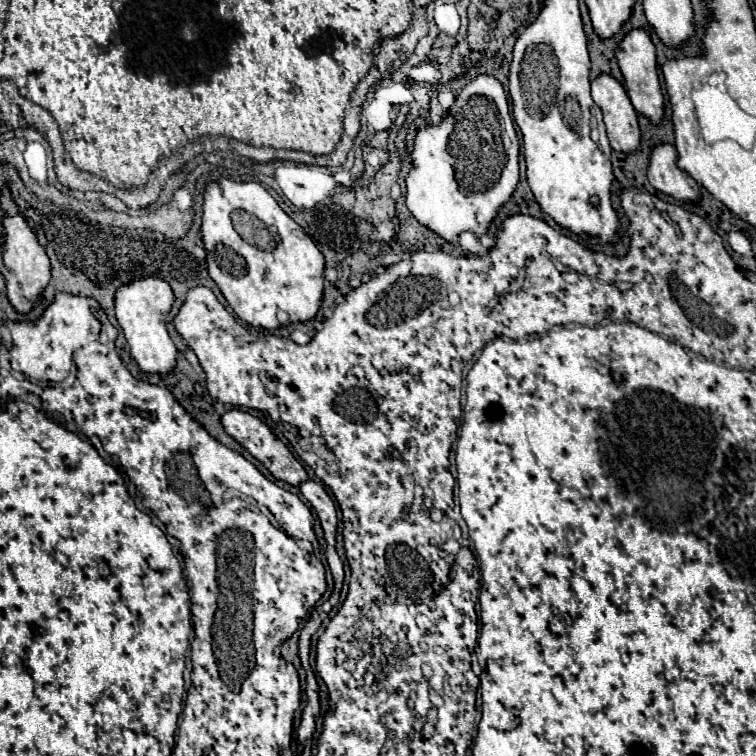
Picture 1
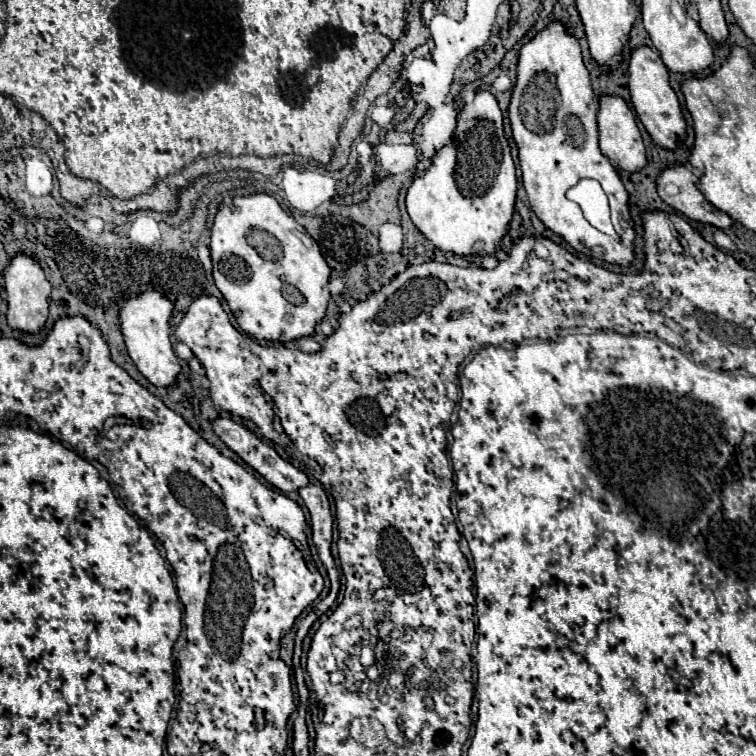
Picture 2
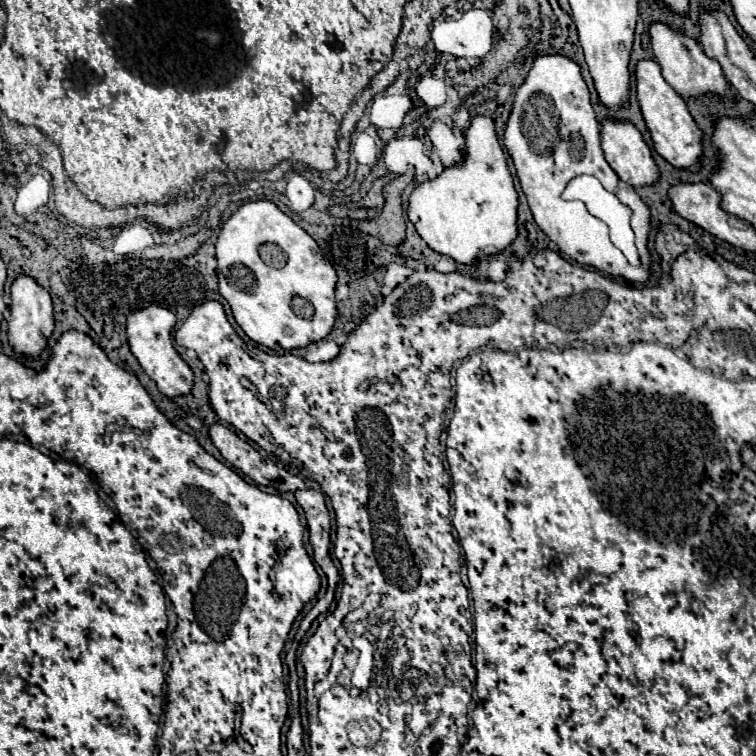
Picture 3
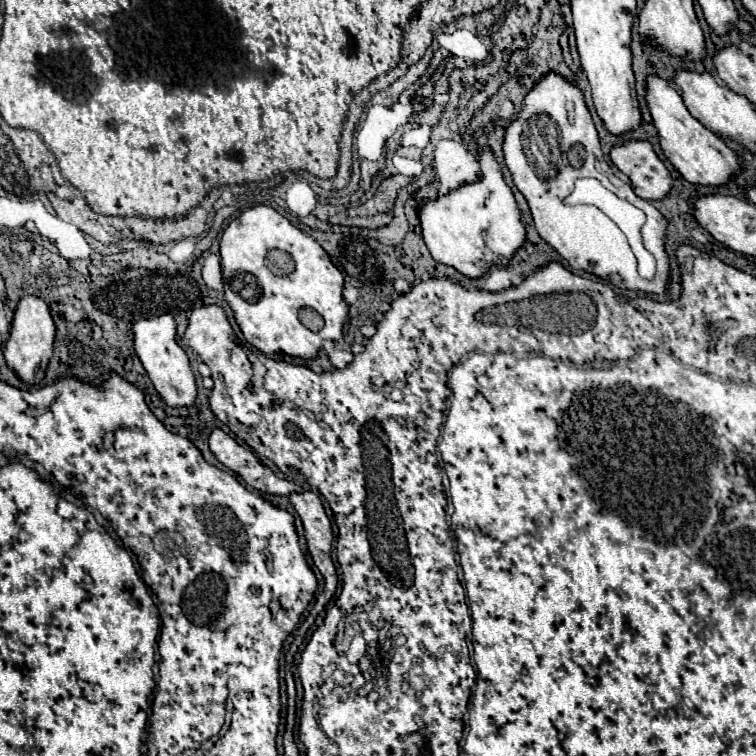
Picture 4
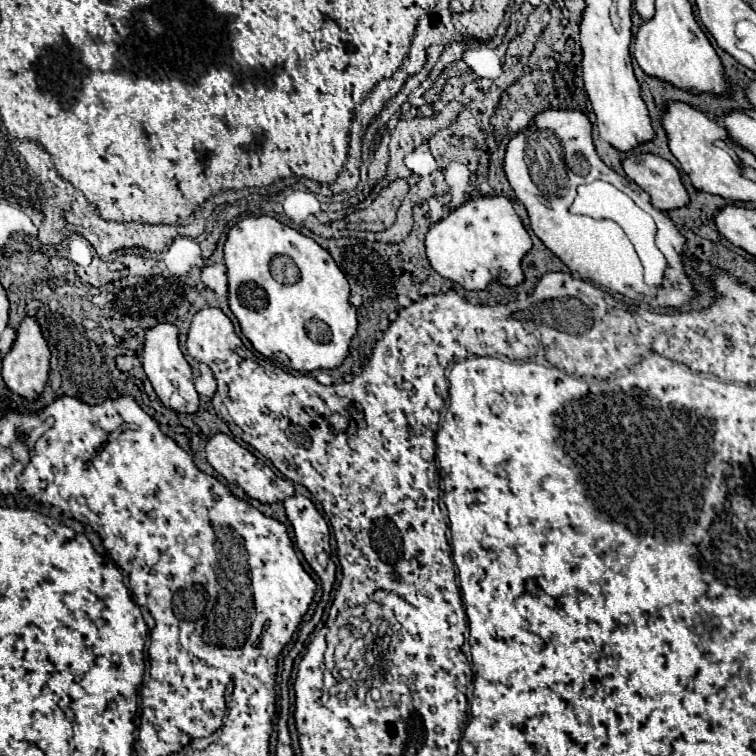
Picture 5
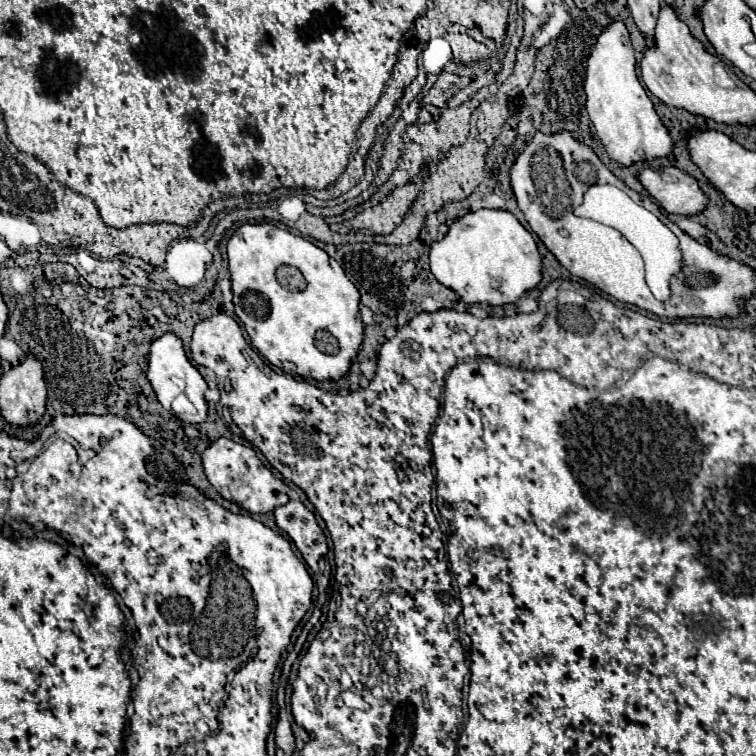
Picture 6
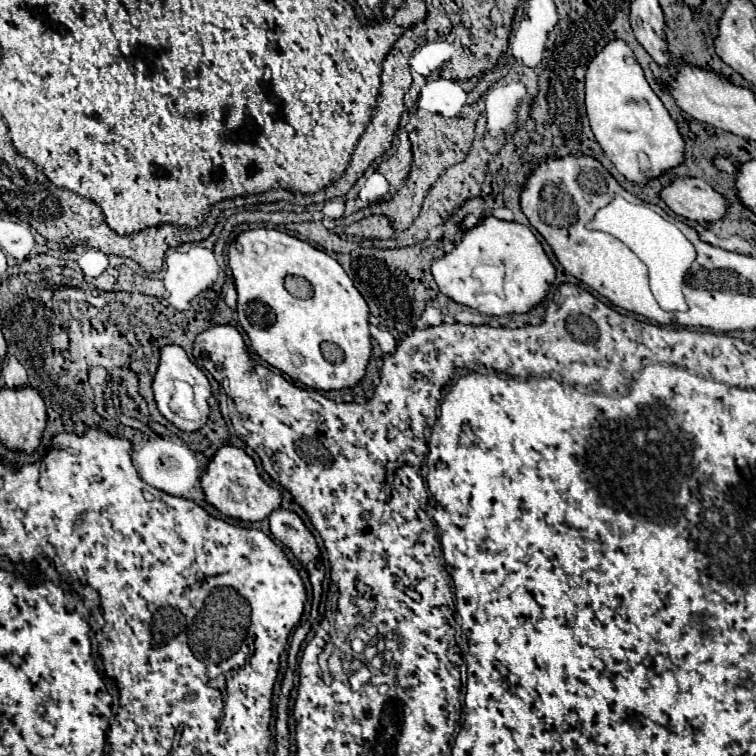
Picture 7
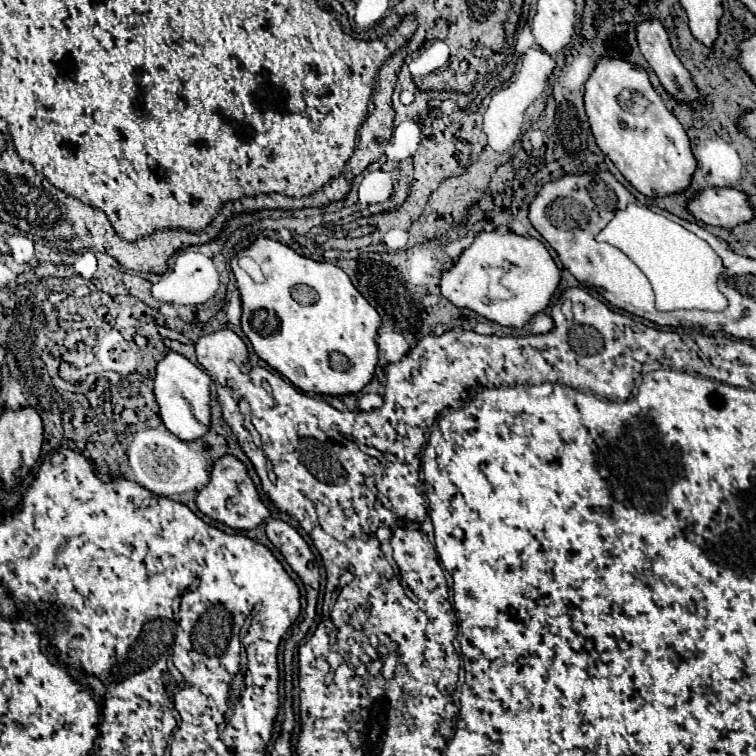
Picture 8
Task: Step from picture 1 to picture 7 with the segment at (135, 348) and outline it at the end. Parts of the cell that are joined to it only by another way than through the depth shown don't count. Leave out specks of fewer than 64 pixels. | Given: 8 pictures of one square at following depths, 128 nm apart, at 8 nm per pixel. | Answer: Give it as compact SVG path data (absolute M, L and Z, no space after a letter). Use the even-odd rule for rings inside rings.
M170 344L160 350L160 364L154 374L152 390L154 390L154 398L156 398L160 414L176 428L184 432L196 432L208 422L210 406L206 400L212 396L212 386L206 374L196 364L190 362L190 358L180 346Z

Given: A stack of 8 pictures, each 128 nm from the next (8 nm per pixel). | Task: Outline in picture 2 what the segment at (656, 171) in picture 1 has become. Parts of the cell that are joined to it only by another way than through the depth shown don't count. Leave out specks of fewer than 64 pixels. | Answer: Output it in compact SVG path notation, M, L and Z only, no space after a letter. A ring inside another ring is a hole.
M670 166L660 174L656 188L660 198L678 214L702 224L716 226L720 230L728 230L734 220L728 214L716 210L704 198L704 194L696 188L696 180L698 178L686 166Z

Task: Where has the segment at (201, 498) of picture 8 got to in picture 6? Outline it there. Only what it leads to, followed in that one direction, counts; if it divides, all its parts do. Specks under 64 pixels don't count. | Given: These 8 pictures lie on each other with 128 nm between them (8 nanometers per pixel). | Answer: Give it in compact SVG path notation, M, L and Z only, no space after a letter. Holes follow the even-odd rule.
M218 438L206 448L206 452L202 454L202 462L204 474L208 482L218 490L218 494L224 500L236 502L250 514L266 514L272 512L276 506L288 502L288 486L262 464L262 460L250 446L236 444L228 438Z

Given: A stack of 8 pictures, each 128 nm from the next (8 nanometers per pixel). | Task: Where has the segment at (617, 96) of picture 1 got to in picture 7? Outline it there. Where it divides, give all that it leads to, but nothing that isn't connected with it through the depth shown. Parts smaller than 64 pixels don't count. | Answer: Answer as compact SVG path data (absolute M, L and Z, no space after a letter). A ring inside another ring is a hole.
M676 178L660 196L678 216L696 222L722 220L728 208L726 198L700 178Z

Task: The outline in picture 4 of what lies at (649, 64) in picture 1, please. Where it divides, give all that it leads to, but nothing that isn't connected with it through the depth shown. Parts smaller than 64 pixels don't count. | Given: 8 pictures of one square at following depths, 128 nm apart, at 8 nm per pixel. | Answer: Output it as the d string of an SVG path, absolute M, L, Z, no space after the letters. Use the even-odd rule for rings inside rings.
M648 76L646 84L646 102L658 130L658 140L664 156L674 164L684 180L702 186L724 186L742 170L740 156L726 146L714 132L702 126L684 106L682 96L662 78Z

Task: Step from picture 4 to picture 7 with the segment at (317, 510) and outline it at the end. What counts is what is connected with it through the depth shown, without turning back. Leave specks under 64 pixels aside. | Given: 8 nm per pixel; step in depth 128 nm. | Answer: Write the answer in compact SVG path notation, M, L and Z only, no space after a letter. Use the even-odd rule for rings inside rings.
M278 508L270 514L270 532L276 540L280 540L286 548L292 550L292 554L300 560L300 564L306 568L310 584L312 584L312 604L320 604L322 594L322 580L324 580L324 564L320 560L320 548L316 544L316 538L308 532L304 522L298 514L290 510Z

